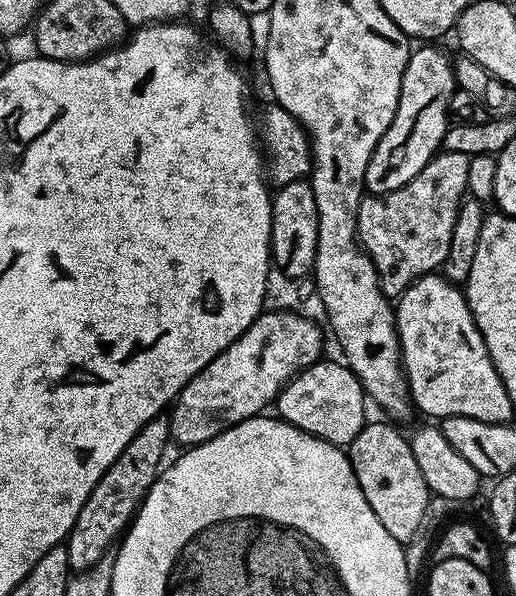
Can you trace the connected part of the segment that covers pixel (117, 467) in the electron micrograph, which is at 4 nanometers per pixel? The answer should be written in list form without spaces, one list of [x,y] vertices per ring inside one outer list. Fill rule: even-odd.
[[[160,416],[149,420],[137,436],[129,444],[125,444],[125,452],[113,460],[113,464],[97,480],[93,492],[85,500],[71,533],[65,539],[67,564],[72,571],[88,570],[104,558],[107,553],[120,541],[121,535],[130,526],[143,497],[155,483],[164,469],[163,457],[167,454],[166,442],[171,438],[171,424],[166,417]]]

